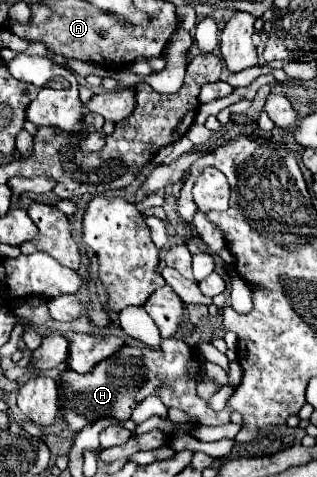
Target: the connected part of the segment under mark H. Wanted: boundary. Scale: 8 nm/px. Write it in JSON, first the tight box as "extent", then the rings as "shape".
{"extent":[59,337,233,433],"shape":[[[169,337],[169,339],[161,339],[159,349],[153,349],[153,347],[121,347],[115,355],[111,355],[109,359],[103,359],[101,363],[97,363],[93,367],[93,371],[89,371],[89,373],[77,373],[73,369],[65,369],[65,371],[61,371],[61,379],[59,379],[59,383],[63,385],[63,399],[61,399],[59,415],[67,423],[67,431],[79,433],[83,427],[95,423],[97,419],[109,417],[113,421],[127,421],[131,417],[133,409],[145,397],[157,395],[165,403],[167,409],[169,407],[181,409],[187,415],[191,415],[193,419],[197,419],[199,425],[229,423],[229,417],[233,413],[231,407],[225,407],[223,411],[213,411],[209,407],[209,403],[197,395],[197,379],[189,375],[189,367],[187,367],[191,359],[193,359],[193,347],[187,345],[185,341],[177,339],[177,337]]]}

